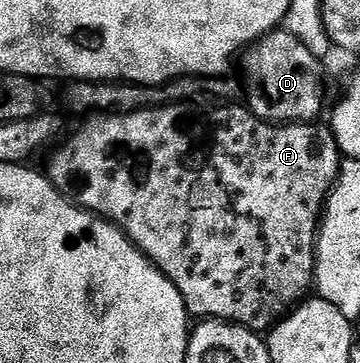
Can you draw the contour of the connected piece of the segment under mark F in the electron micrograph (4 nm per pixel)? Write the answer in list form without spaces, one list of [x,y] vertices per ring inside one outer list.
[[[190,103],[167,104],[163,108],[146,108],[140,112],[88,115],[84,119],[87,121],[50,153],[51,161],[45,167],[45,175],[54,188],[62,192],[71,203],[94,212],[104,220],[110,220],[115,227],[120,228],[167,280],[177,286],[192,317],[226,320],[229,324],[239,324],[242,328],[263,334],[274,328],[296,305],[306,301],[312,291],[315,283],[315,242],[323,218],[323,208],[339,178],[341,153],[330,127],[323,125],[322,128],[322,123],[319,122],[273,124],[256,116],[250,107],[244,106],[219,108],[212,114],[211,121],[199,128],[199,116],[191,108],[194,107]]]

